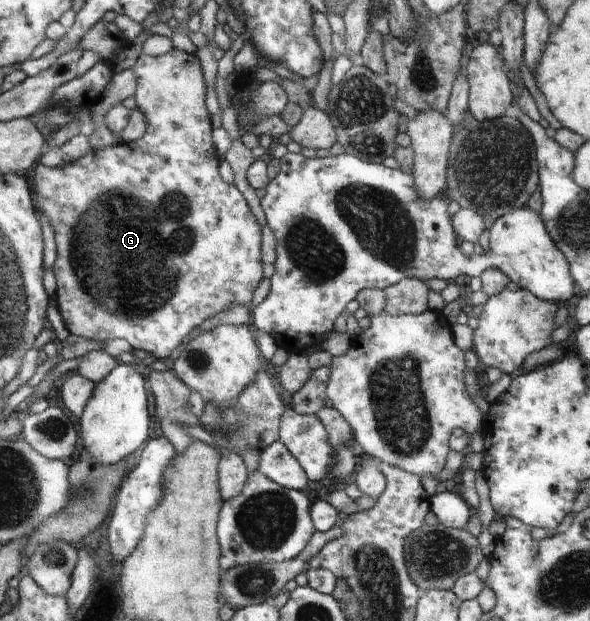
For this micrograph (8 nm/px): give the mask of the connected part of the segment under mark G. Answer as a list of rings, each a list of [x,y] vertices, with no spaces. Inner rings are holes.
[[[173,47],[170,52],[157,57],[140,54],[133,65],[136,74],[136,90],[134,100],[137,108],[144,113],[147,122],[146,132],[142,138],[130,143],[123,143],[94,151],[84,158],[66,162],[59,167],[48,167],[38,164],[34,169],[32,182],[34,183],[34,196],[37,198],[38,212],[42,212],[50,222],[55,235],[57,259],[52,266],[57,282],[56,306],[64,324],[69,332],[76,336],[82,336],[86,340],[98,340],[106,342],[115,338],[124,338],[134,352],[141,350],[149,354],[149,359],[167,358],[174,356],[178,348],[199,333],[202,324],[206,320],[215,317],[222,310],[232,308],[234,304],[252,308],[252,292],[256,284],[262,280],[262,264],[260,262],[260,224],[252,210],[248,206],[244,196],[235,186],[228,186],[222,182],[218,174],[218,156],[214,150],[215,142],[212,142],[212,126],[210,126],[210,114],[204,106],[204,76],[201,62],[195,53]]]

